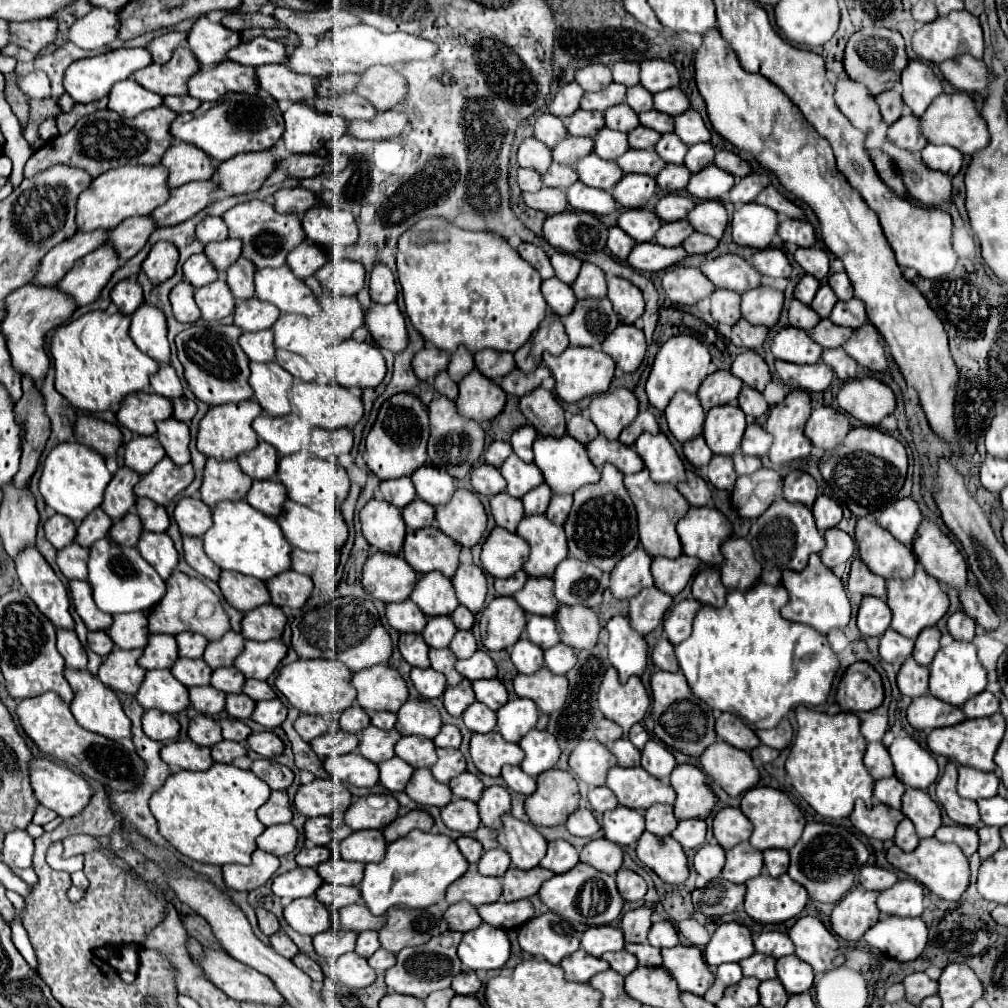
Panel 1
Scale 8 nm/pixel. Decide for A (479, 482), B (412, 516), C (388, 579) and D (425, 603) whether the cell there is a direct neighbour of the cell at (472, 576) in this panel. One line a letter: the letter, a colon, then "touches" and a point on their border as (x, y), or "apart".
A: apart
B: apart
C: apart
D: touches (454, 590)

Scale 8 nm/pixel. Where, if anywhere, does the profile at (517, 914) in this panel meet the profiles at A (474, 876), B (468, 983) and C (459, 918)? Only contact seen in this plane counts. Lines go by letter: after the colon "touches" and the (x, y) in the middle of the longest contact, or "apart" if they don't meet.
A: touches (488, 903)
B: apart
C: touches (479, 915)

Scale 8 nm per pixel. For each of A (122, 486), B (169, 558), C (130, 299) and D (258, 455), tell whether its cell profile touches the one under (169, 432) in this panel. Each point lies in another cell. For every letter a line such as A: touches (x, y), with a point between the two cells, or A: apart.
A: apart
B: apart
C: apart
D: apart

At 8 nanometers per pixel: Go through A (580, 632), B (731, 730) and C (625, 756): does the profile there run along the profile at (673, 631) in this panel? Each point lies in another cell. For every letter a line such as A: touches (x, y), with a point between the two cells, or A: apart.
A: apart
B: apart
C: apart

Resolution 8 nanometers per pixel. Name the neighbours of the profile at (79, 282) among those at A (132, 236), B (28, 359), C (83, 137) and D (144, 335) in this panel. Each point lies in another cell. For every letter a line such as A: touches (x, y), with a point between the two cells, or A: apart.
A: touches (114, 252)
B: touches (68, 294)
C: apart
D: apart

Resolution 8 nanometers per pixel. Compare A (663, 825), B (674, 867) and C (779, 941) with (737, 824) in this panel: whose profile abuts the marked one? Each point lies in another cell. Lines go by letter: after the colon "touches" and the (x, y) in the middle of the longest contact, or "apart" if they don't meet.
A: apart
B: apart
C: apart

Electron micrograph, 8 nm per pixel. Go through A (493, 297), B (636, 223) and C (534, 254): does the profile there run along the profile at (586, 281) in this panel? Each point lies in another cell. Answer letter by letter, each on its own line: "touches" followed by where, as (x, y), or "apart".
A: apart
B: apart
C: apart

